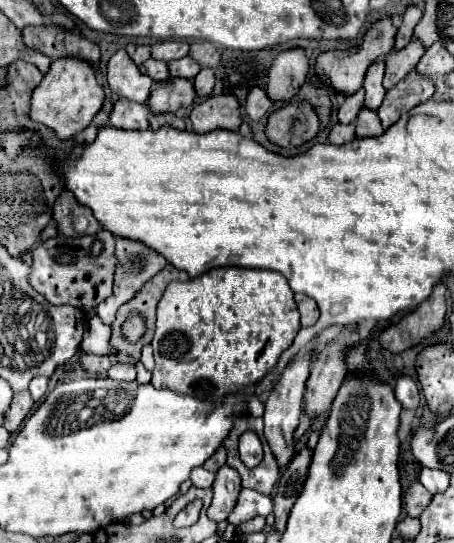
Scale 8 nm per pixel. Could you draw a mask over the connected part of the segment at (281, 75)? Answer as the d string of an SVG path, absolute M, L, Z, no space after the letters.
M302 47L288 49L274 59L274 65L268 71L268 95L278 99L290 99L302 87L308 73L308 57Z

